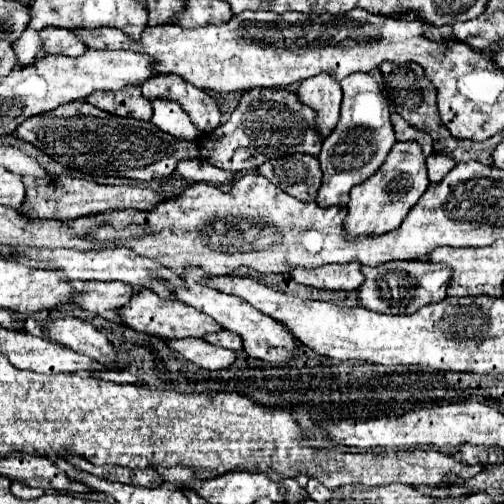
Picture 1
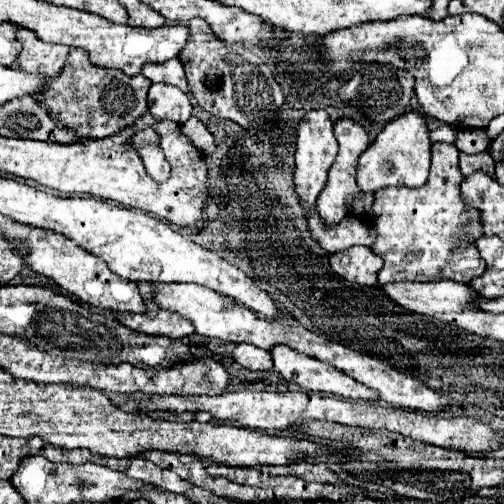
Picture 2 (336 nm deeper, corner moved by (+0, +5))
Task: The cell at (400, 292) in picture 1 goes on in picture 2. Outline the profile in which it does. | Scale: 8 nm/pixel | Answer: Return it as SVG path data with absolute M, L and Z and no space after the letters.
M432 144L432 168L430 178L422 188L384 188L376 192L372 204L372 218L376 228L374 254L384 260L382 270L378 272L378 284L402 282L402 280L440 280L448 278L454 282L468 284L474 276L480 276L486 268L486 262L480 258L474 240L482 236L482 226L478 222L480 212L464 206L460 198L460 182L464 180L458 168L458 150L454 144Z

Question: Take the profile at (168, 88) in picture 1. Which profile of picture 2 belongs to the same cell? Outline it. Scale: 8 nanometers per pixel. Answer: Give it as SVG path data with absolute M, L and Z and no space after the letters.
M172 58L172 60L162 62L162 64L148 64L148 66L144 66L142 74L144 74L148 80L152 80L152 82L172 84L172 86L178 86L180 90L184 90L186 94L190 92L188 82L186 82L184 68L182 68L182 64L180 64L178 58Z

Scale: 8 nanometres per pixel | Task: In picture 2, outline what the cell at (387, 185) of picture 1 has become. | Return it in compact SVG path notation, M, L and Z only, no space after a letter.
M408 112L400 118L390 120L384 130L376 136L376 140L368 146L366 152L358 158L356 168L356 182L362 192L376 192L380 188L420 188L428 180L430 170L430 140L428 140L428 126L426 120L416 114Z

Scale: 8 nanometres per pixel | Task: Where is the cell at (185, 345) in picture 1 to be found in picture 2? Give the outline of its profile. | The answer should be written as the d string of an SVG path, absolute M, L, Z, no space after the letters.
M236 344L232 358L246 370L272 370L272 356L268 350L260 350L252 344Z

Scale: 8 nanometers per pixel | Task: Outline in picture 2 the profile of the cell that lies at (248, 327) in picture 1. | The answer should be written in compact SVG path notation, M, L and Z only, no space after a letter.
M274 346L270 350L272 354L272 360L274 360L274 370L288 382L292 384L298 384L302 386L304 390L314 390L314 392L330 392L330 394L338 394L338 396L344 396L344 398L352 398L352 400L376 400L376 394L374 390L358 384L356 380L352 380L350 376L342 374L340 370L328 366L326 362L318 362L318 358L312 358L312 356L306 356L306 354L300 354L288 346Z

